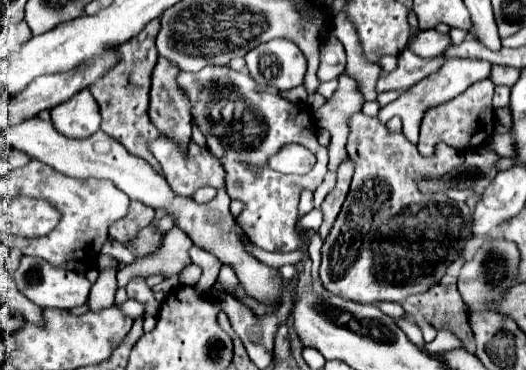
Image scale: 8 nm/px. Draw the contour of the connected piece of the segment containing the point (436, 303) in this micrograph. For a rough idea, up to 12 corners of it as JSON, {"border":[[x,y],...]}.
{"border":[[456,277],[402,307],[416,321],[452,331],[474,353],[476,345]]}

